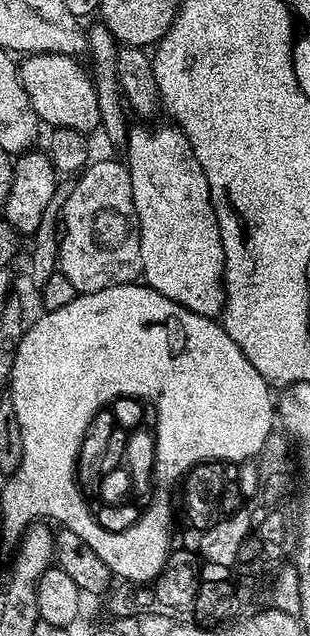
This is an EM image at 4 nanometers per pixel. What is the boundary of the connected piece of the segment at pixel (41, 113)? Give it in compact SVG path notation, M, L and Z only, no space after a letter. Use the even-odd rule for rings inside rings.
M30 54L19 62L21 83L35 108L38 119L49 128L62 126L88 135L89 130L97 130L101 120L96 88L90 71L80 66L76 57L68 54Z

